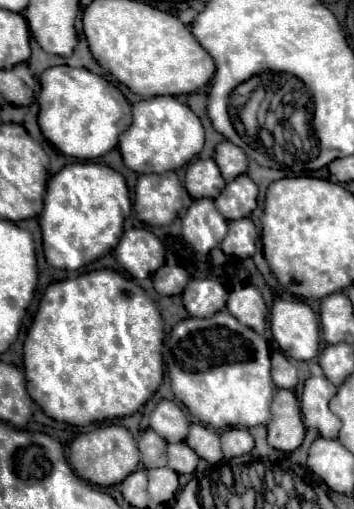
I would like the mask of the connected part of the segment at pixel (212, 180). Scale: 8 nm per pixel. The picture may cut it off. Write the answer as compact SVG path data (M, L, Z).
M195 158L185 172L185 188L191 198L215 198L225 188L225 180L213 158Z

